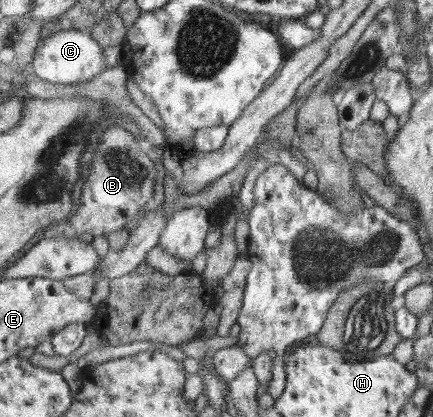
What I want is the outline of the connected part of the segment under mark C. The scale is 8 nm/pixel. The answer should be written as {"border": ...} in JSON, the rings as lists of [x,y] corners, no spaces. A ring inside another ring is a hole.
{"border":[[[59,31],[39,43],[34,53],[35,73],[41,79],[47,79],[51,83],[79,83],[89,81],[101,75],[106,69],[103,47],[91,37],[89,31]]]}

